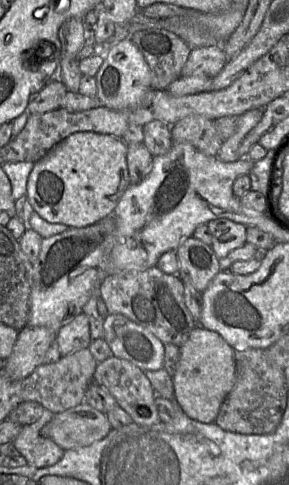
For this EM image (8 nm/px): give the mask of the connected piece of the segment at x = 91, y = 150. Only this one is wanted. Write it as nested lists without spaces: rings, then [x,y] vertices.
[[[93,131],[76,132],[59,142],[35,163],[28,177],[26,196],[34,211],[48,222],[75,228],[86,227],[114,216],[120,199],[131,185],[127,148],[127,143],[121,138]]]

